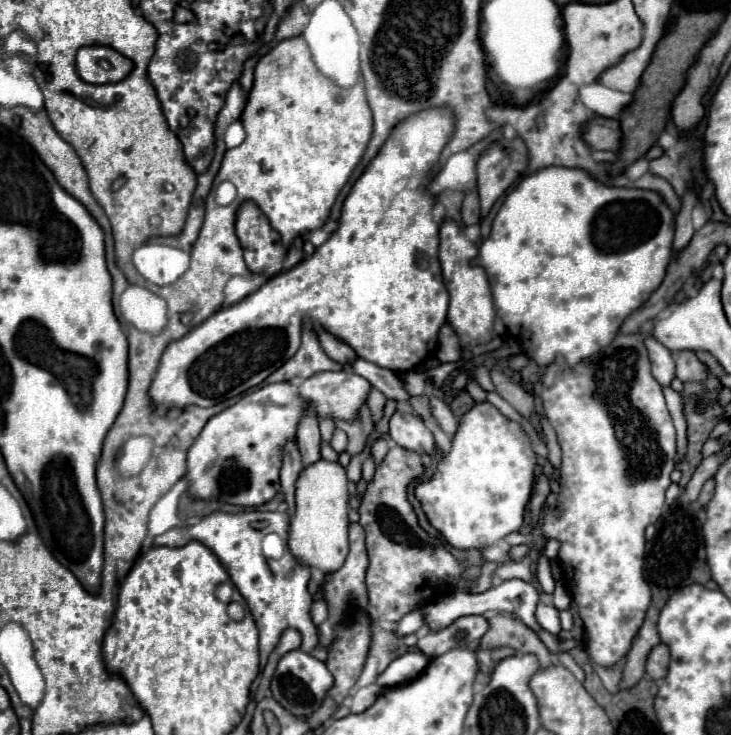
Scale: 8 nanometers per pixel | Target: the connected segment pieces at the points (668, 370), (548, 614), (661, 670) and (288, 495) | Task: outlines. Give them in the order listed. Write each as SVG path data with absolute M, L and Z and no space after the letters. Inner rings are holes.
M649 336L645 340L645 346L649 350L649 360L651 360L651 372L655 376L655 380L661 386L669 386L671 380L675 378L675 360L671 356L671 352L659 344L653 336Z
M539 604L537 606L537 622L541 624L543 630L551 632L551 634L559 634L561 632L561 622L559 622L559 612L555 606L545 606L545 604Z
M657 644L647 658L647 676L653 680L661 680L669 670L669 648L667 644Z
M291 440L285 446L285 456L283 456L283 468L281 468L281 490L285 496L285 502L289 506L287 514L293 516L295 512L295 482L299 478L303 470L303 462L301 462L301 454L297 444Z

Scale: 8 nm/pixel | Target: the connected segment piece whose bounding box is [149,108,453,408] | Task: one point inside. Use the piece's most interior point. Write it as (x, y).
(376, 284)

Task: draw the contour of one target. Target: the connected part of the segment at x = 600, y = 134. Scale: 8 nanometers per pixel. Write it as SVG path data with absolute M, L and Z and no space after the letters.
M593 118L585 130L585 142L593 150L613 150L617 152L621 148L621 124L615 118Z

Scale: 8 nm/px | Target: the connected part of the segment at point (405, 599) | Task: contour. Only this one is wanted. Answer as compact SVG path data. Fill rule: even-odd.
M397 444L391 446L389 454L385 456L383 464L377 466L375 478L373 482L369 482L367 492L363 496L361 508L359 508L359 524L363 526L365 534L367 534L367 552L369 552L369 568L367 568L367 592L369 592L369 608L371 612L375 612L375 616L379 620L401 620L405 614L425 606L431 602L431 598L435 600L437 594L441 594L447 586L445 586L445 578L457 578L455 590L461 592L469 592L467 590L467 582L471 582L471 578L465 578L465 562L457 560L453 554L449 554L449 550L437 540L431 538L417 520L417 514L407 498L407 486L409 482L415 482L417 478L421 478L425 472L421 458Z

